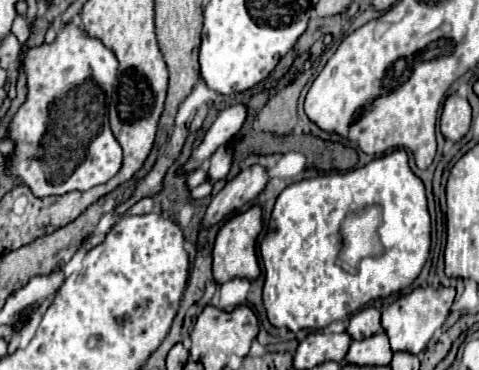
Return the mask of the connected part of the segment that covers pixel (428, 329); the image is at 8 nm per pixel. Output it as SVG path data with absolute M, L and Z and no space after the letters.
M420 286L408 294L398 296L392 304L388 304L382 312L382 328L390 338L392 350L394 352L408 350L412 354L418 354L420 350L424 350L428 340L434 336L438 328L442 328L444 320L448 318L454 296L456 296L456 290L450 286L438 286L438 288Z

